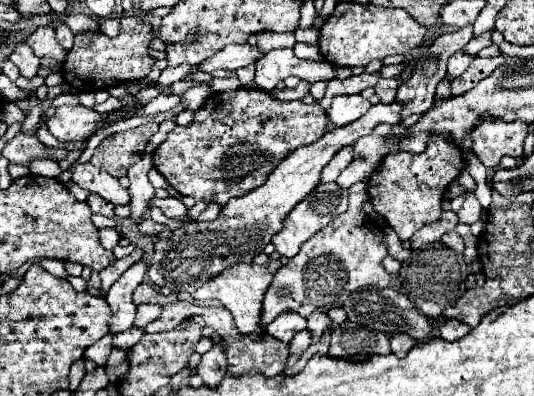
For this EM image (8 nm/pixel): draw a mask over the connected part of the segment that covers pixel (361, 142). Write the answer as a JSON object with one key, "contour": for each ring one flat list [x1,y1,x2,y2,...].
{"contour":[[374,135,358,139,354,143,354,157,356,157,356,161,350,163,350,167,346,167,338,175,336,183,340,183,342,189,348,189,350,185,354,185,358,181,364,181,372,173,374,165,388,153,388,149,384,145,386,139,388,137,374,137]]}

